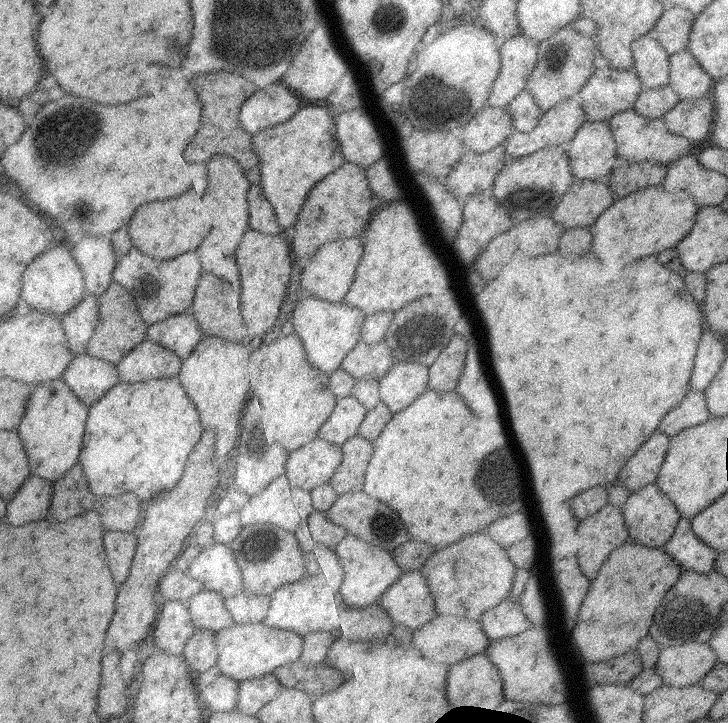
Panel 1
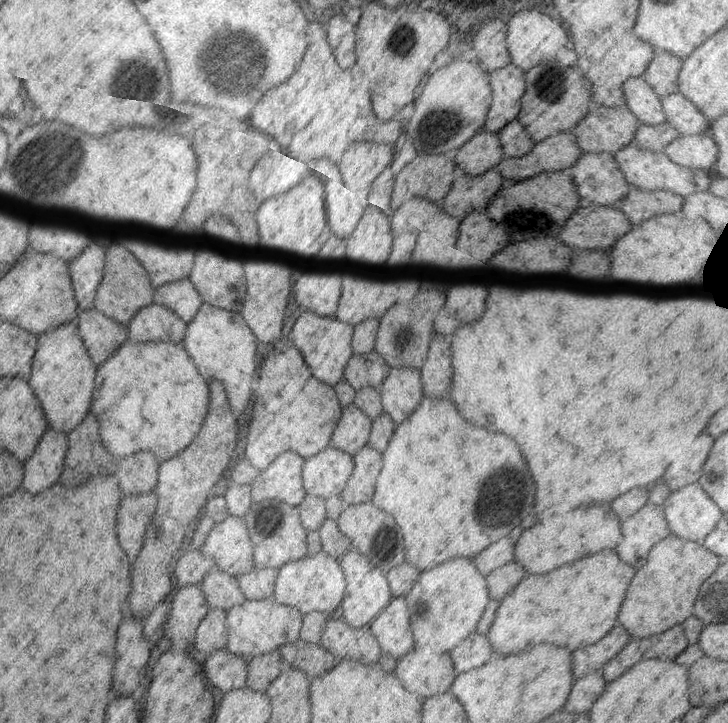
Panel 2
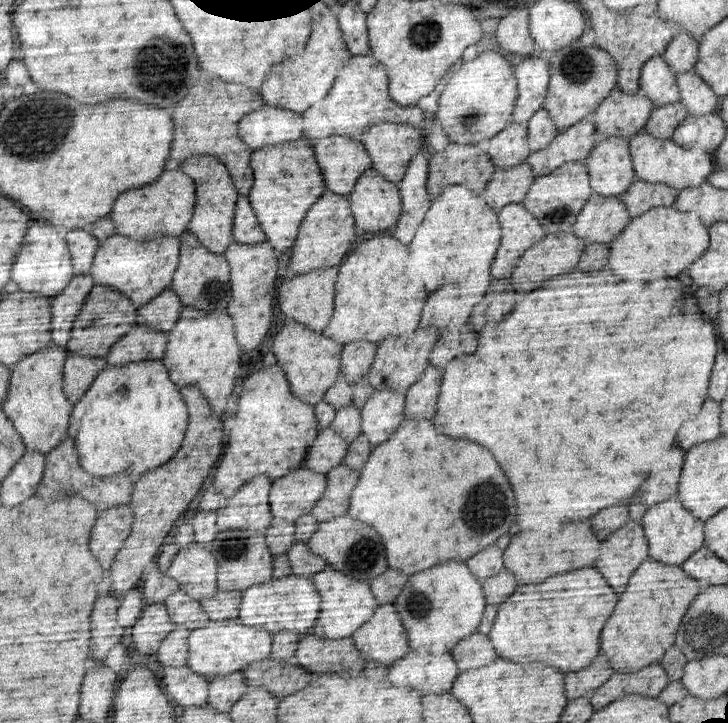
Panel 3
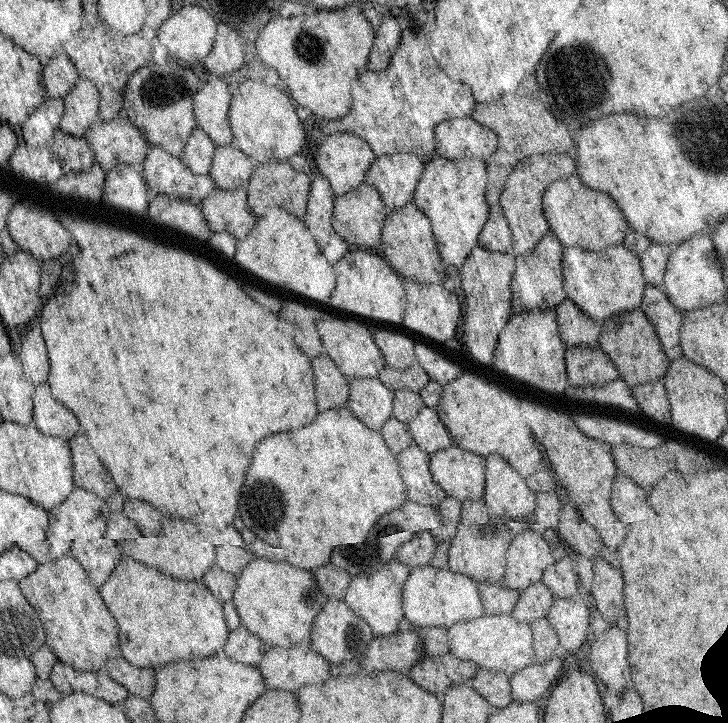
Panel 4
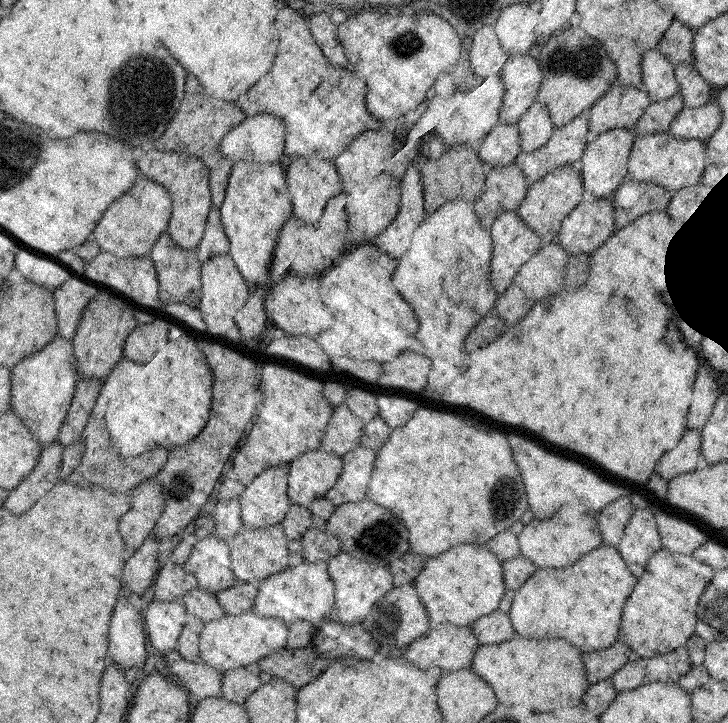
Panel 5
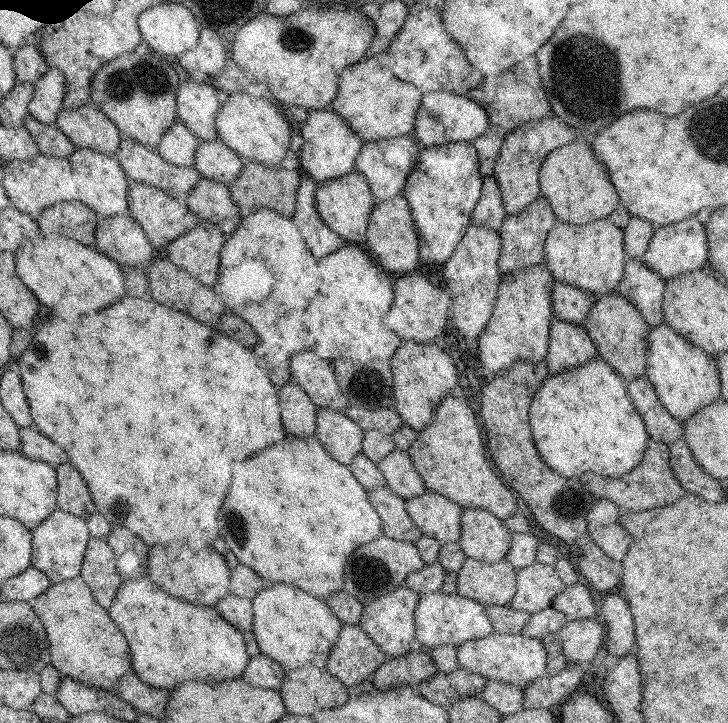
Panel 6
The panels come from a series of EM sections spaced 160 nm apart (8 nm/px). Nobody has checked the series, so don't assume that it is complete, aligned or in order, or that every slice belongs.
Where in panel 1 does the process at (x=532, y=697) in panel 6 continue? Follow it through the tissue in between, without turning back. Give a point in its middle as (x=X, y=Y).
(x=219, y=693)

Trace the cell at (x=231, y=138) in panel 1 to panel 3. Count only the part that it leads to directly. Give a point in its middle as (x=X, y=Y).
(x=206, y=124)

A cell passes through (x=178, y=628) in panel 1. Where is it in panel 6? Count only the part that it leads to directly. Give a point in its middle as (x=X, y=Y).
(x=579, y=638)

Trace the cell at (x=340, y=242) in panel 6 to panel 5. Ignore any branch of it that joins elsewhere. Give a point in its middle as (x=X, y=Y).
(x=394, y=241)

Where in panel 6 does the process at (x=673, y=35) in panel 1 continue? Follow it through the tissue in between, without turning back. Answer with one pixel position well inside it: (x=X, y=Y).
(x=28, y=66)

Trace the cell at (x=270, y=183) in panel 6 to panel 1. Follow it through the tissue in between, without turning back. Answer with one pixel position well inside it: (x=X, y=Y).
(x=433, y=153)

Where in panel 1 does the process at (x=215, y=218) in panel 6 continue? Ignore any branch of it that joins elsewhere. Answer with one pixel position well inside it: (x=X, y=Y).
(x=475, y=174)

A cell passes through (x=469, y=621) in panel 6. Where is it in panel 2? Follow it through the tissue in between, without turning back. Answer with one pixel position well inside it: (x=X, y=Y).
(x=318, y=584)

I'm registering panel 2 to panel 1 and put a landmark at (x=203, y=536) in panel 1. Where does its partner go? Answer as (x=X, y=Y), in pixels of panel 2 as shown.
(x=219, y=503)

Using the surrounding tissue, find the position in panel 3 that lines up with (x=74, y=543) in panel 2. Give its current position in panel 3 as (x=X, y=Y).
(x=49, y=549)

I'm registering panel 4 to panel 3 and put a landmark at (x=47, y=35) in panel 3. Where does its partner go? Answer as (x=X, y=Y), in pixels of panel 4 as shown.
(x=693, y=41)

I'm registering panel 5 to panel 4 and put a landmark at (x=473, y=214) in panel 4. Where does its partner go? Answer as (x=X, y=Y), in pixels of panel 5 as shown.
(x=235, y=224)

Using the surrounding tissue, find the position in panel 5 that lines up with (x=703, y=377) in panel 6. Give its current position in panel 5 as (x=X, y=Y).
(x=28, y=386)

